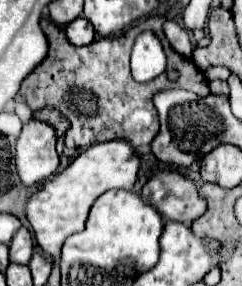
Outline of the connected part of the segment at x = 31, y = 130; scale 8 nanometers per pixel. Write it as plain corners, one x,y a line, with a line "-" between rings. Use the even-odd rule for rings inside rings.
32,118
24,124
16,142
16,170
26,186
48,180
56,174
60,158
56,154
56,134
46,122

